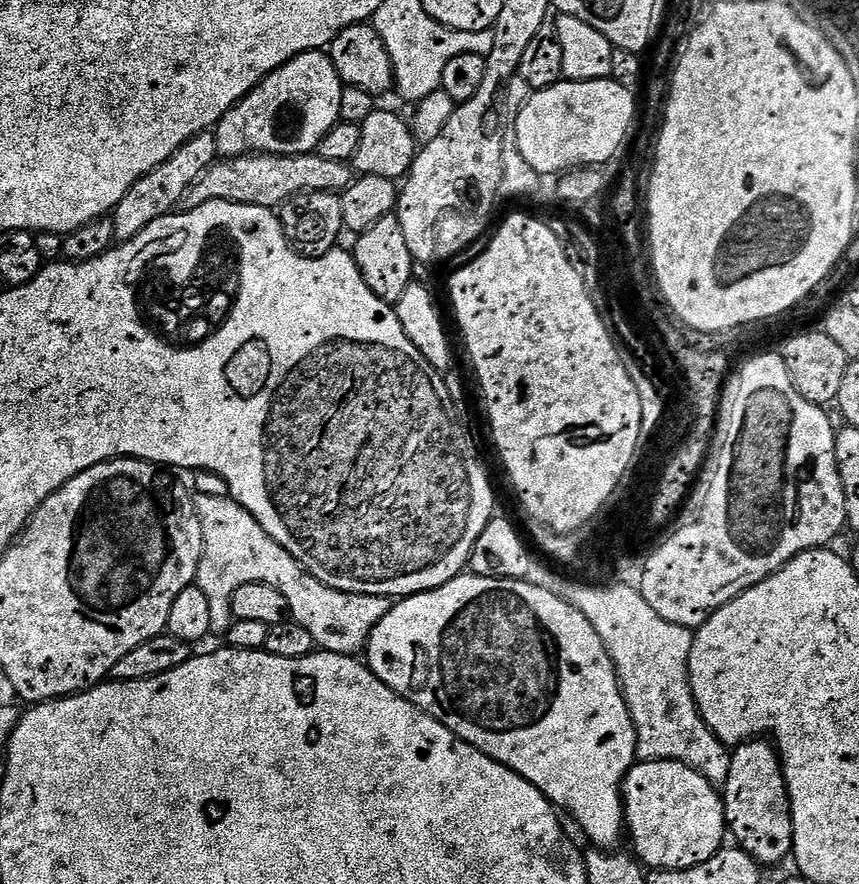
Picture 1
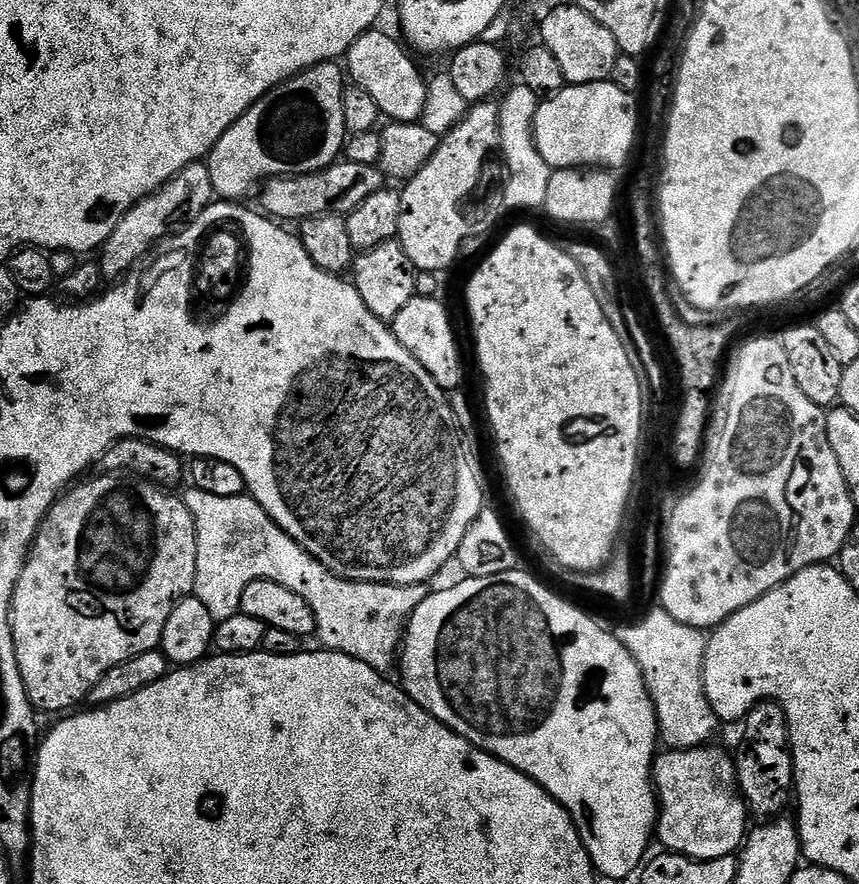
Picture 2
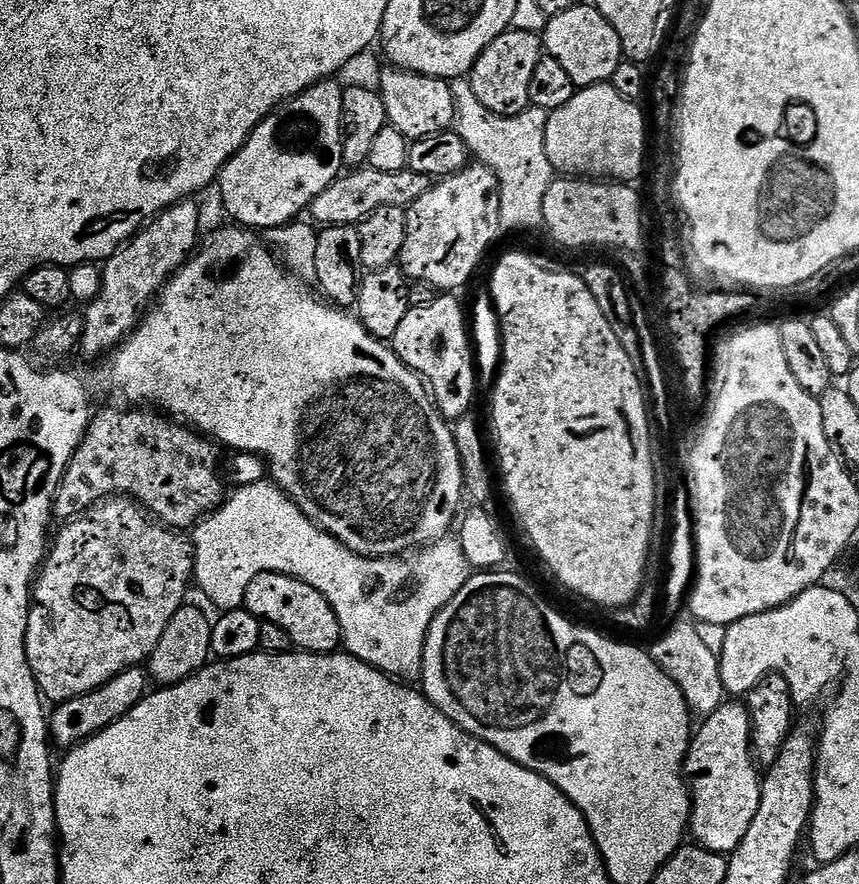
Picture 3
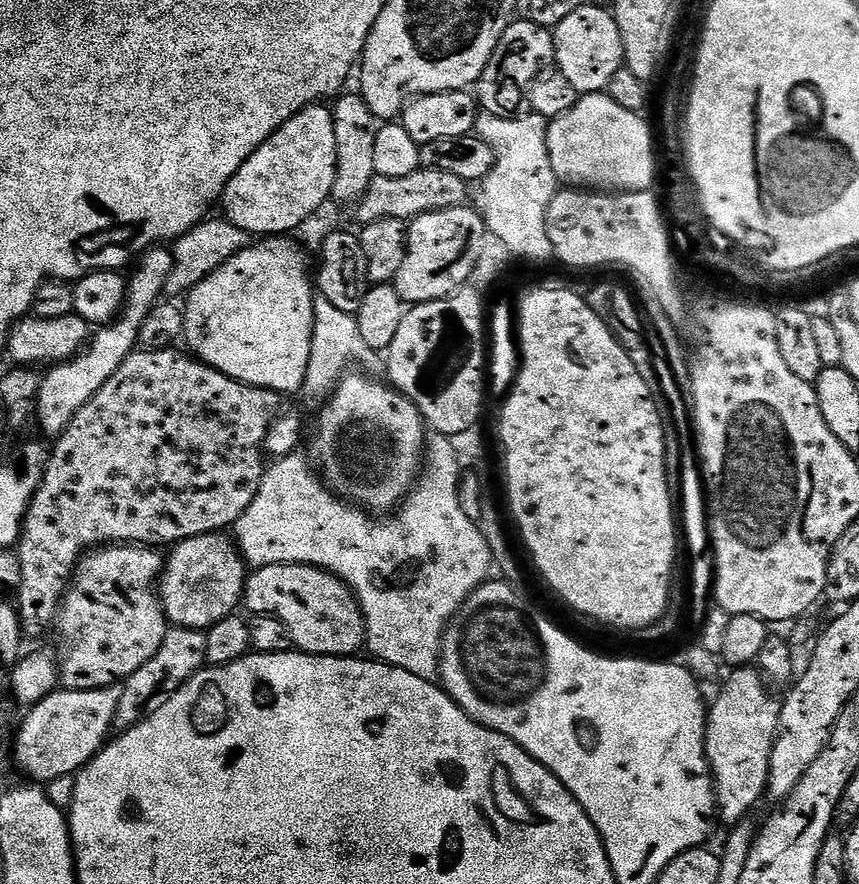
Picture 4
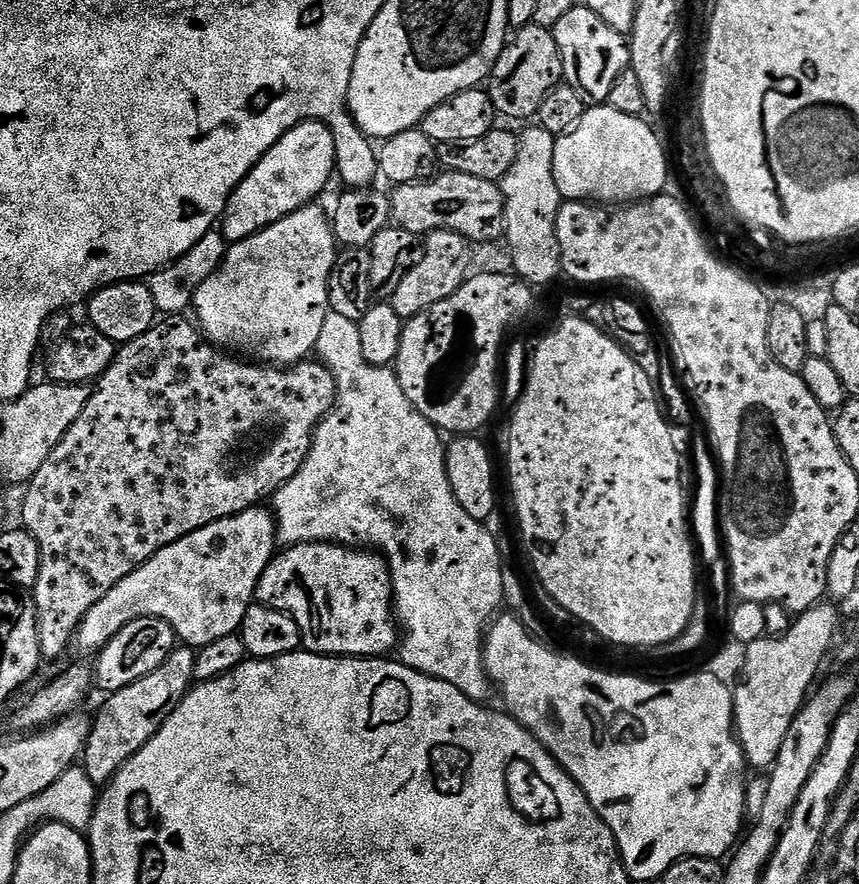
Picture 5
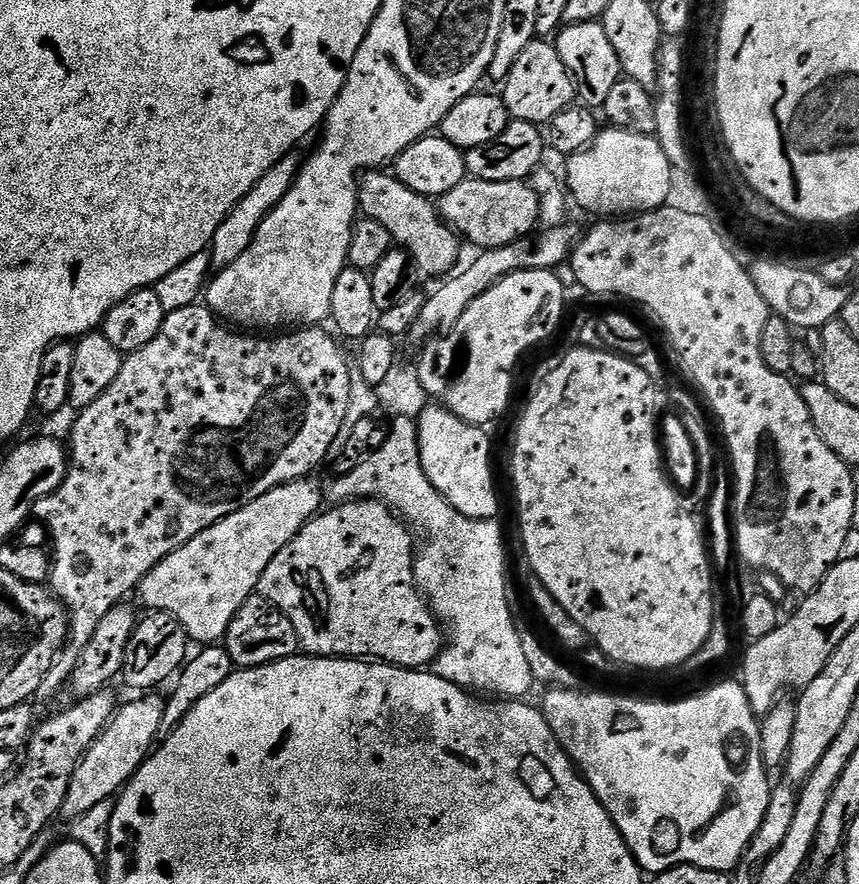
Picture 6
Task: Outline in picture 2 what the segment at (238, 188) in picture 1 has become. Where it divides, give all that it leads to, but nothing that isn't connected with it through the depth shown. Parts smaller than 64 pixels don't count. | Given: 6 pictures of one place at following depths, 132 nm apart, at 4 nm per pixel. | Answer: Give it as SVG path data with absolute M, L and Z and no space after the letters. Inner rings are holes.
M346 158L317 172L305 172L299 176L273 176L259 189L259 207L269 217L280 222L299 222L312 216L347 214L353 212L370 194L385 187L386 177L375 164L352 164Z

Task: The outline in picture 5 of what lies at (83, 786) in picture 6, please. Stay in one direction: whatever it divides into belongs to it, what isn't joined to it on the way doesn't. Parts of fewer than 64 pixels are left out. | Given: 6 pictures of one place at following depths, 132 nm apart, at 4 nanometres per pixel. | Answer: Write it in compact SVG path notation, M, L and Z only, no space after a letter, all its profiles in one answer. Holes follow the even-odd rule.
M178 646L170 658L166 658L166 662L154 670L154 674L146 674L146 678L138 678L138 682L130 682L105 699L108 701L101 706L100 713L91 717L92 729L82 753L82 766L93 783L97 786L107 784L126 761L134 758L134 754L138 754L138 750L142 750L142 746L146 746L146 742L158 734L164 719L179 706L184 695L193 687L195 661L196 652L193 649Z

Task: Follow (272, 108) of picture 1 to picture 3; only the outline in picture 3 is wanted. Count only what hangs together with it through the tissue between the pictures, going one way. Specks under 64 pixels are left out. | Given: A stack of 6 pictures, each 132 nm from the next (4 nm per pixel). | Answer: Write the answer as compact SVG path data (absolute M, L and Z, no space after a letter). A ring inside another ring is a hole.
M332 78L320 80L302 95L284 101L228 159L218 177L220 200L237 225L267 230L291 224L303 208L309 209L314 198L342 175L344 88L336 82Z

